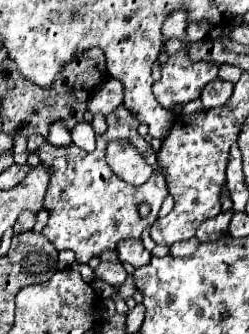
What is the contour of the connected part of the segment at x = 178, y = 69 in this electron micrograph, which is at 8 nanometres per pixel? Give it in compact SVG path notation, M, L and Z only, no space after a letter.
M179 50L161 66L161 78L153 84L153 94L161 106L185 106L201 96L205 84L217 78L217 72L217 64L195 62L189 58L187 50Z

